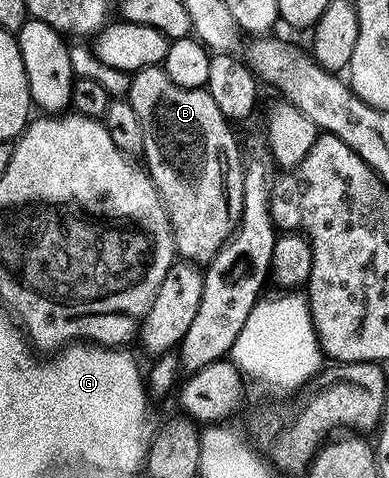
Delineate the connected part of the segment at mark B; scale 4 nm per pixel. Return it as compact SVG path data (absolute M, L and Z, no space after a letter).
M160 66L146 67L131 73L126 99L134 114L138 114L138 126L142 126L142 160L158 190L164 209L168 211L176 251L193 264L207 265L236 231L242 214L245 161L240 160L240 144L232 133L233 125L223 116L206 87L178 86L170 82L170 74L166 74Z

